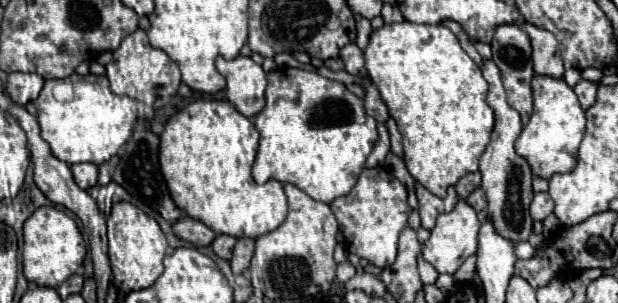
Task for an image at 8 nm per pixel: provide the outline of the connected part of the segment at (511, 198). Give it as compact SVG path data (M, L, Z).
M492 59L482 61L482 75L490 83L488 89L488 105L494 109L496 125L492 131L492 139L480 159L480 173L482 173L482 189L488 201L488 219L492 221L498 235L512 243L528 241L532 235L532 217L530 217L530 201L532 201L532 171L524 157L514 151L514 141L522 131L520 115L506 103L506 93L502 87L502 77Z

